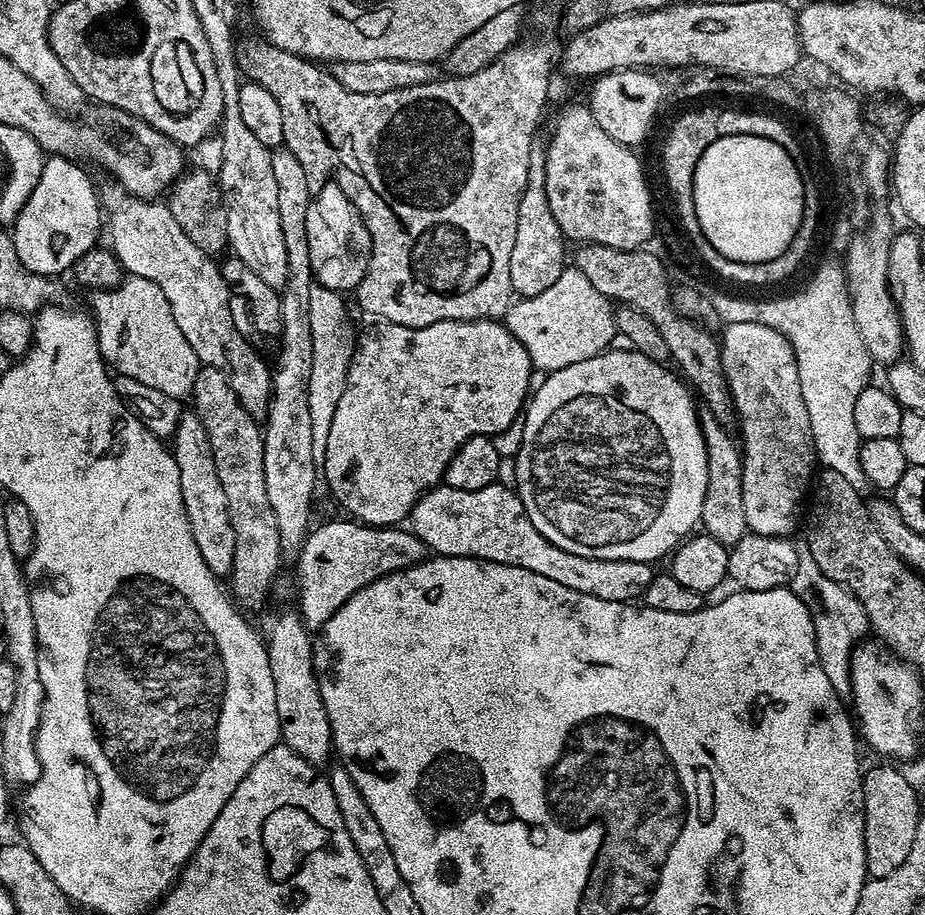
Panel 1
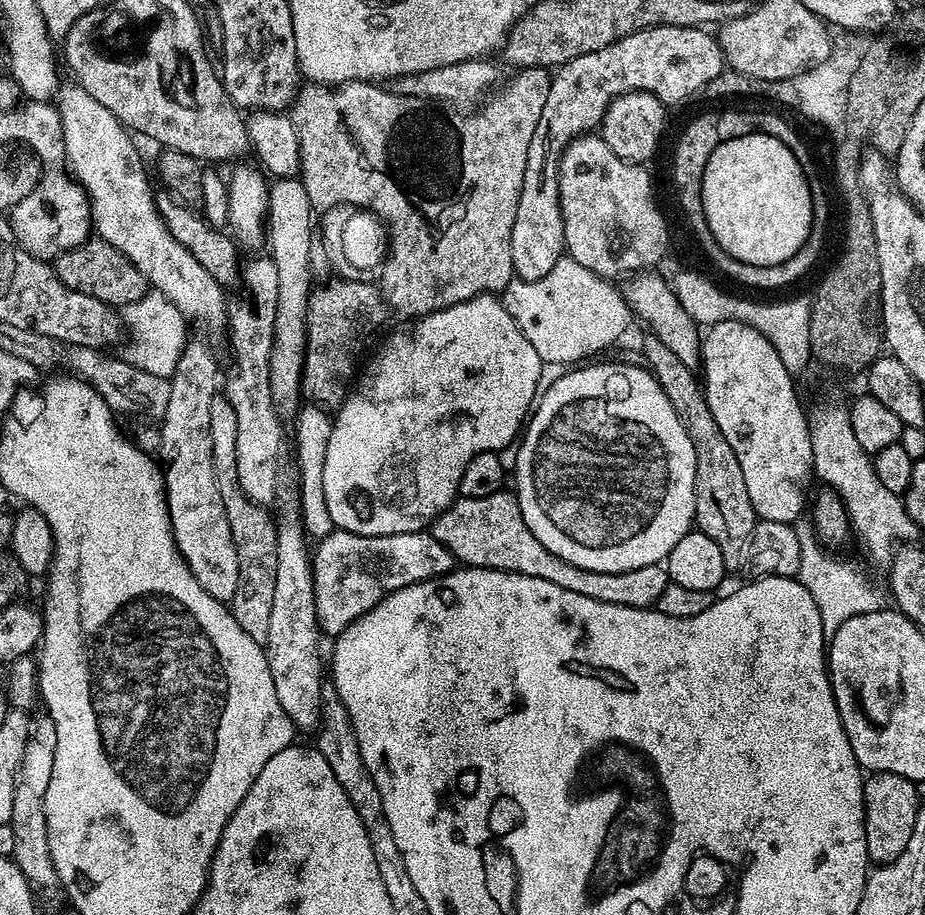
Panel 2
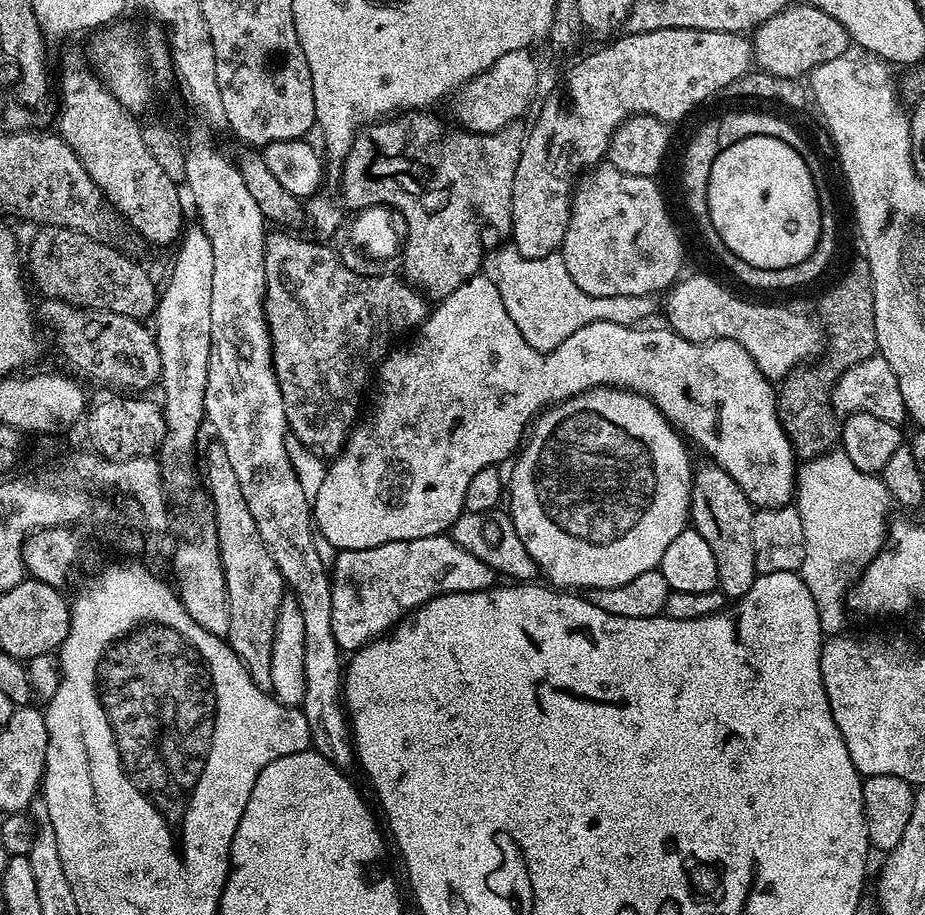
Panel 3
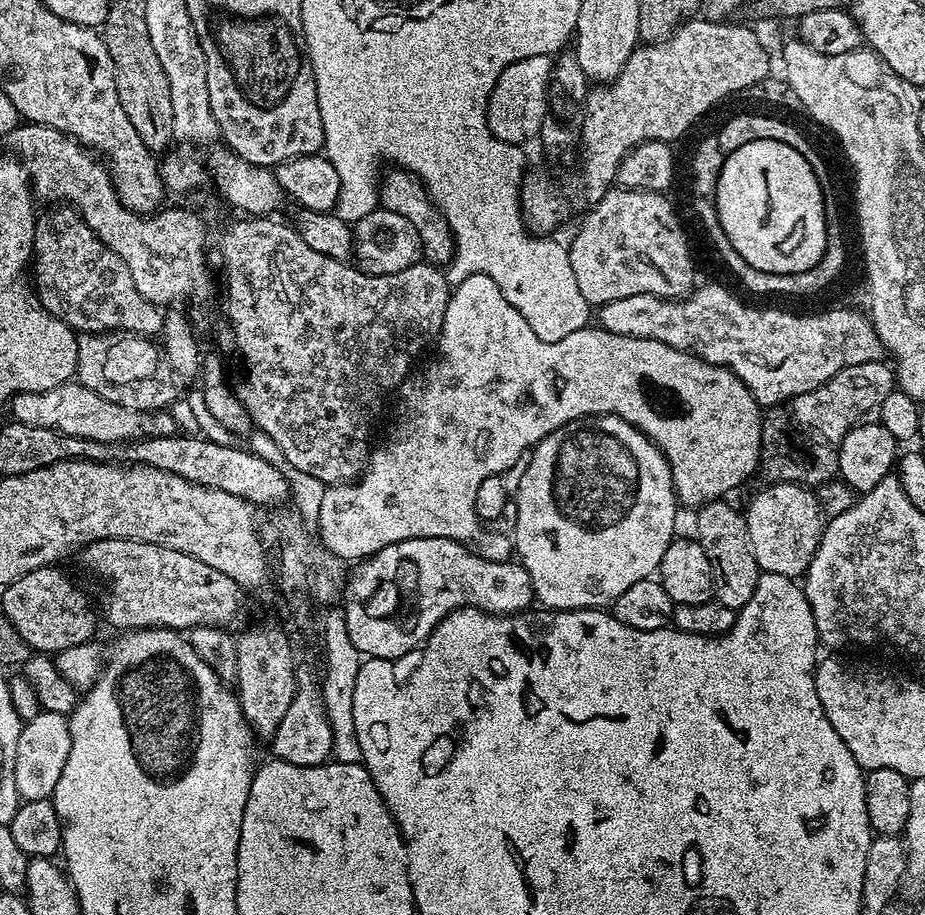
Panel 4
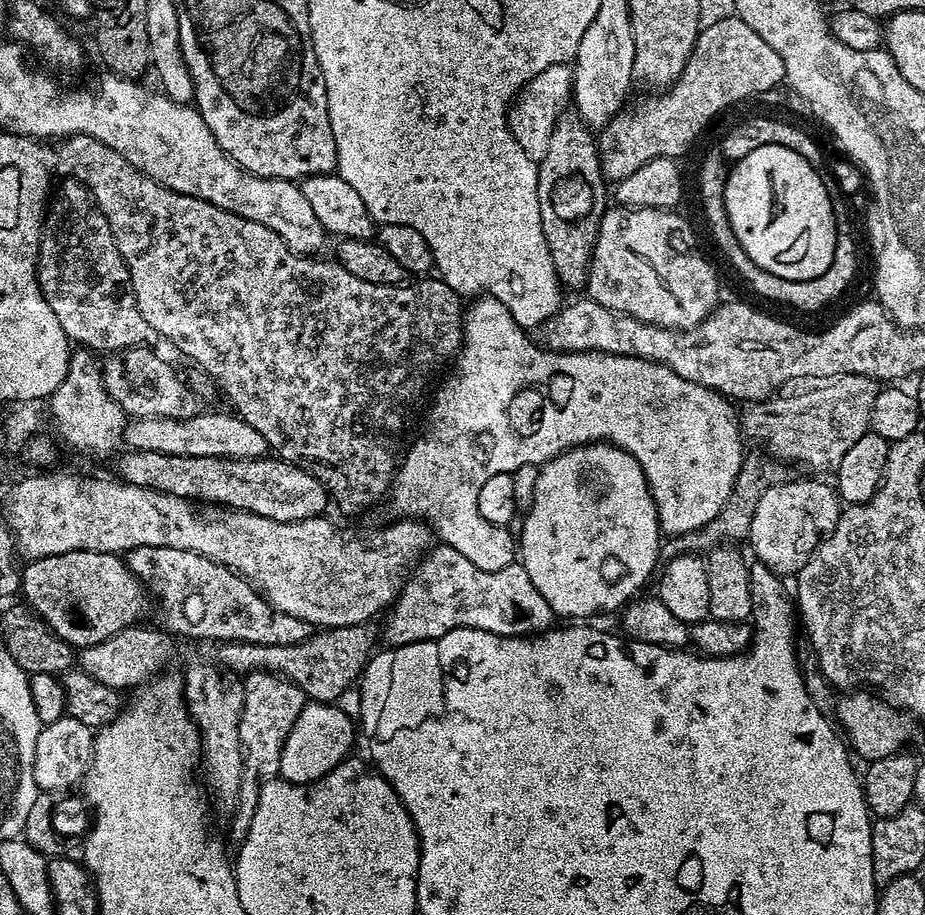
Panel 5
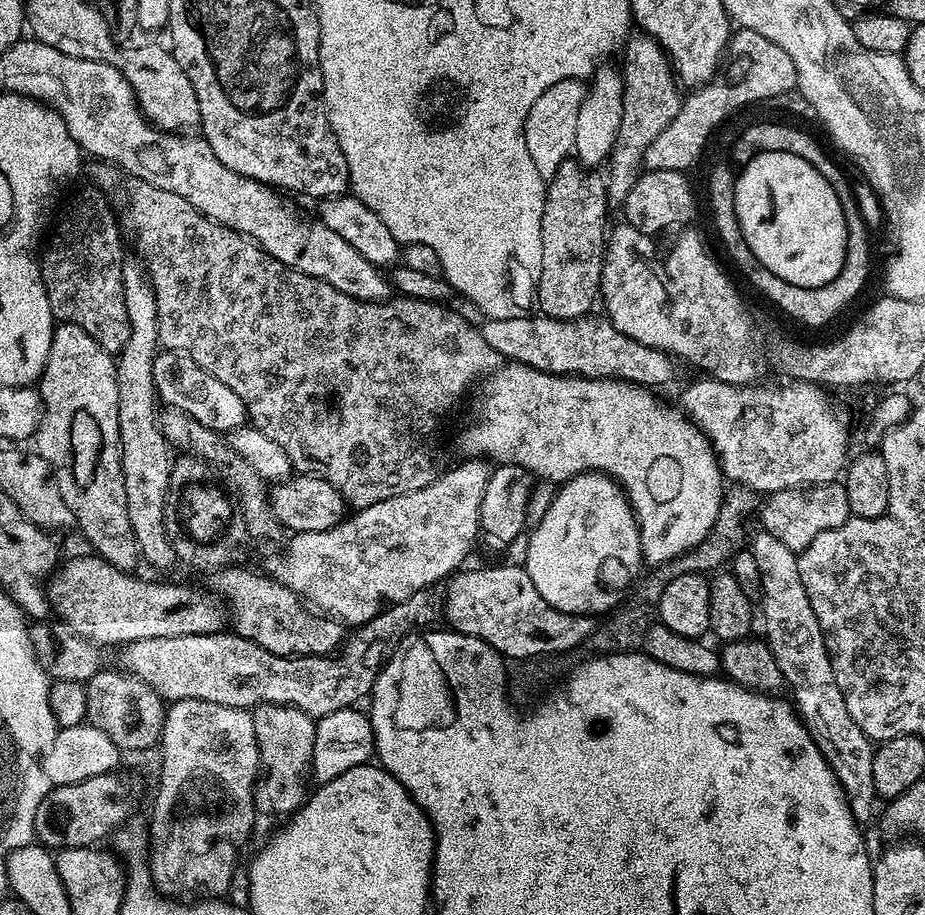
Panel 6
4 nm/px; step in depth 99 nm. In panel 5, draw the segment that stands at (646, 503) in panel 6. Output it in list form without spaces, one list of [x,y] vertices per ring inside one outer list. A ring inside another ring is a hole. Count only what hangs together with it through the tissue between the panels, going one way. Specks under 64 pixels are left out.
[[[481,295],[469,304],[472,305],[469,308],[467,305],[466,311],[463,313],[464,342],[454,357],[454,363],[451,365],[452,373],[437,386],[436,393],[432,396],[432,405],[428,408],[428,417],[424,420],[424,433],[408,449],[406,449],[407,447],[403,449],[402,459],[392,477],[390,501],[392,500],[392,508],[396,511],[397,517],[415,518],[427,524],[440,544],[449,544],[454,550],[458,550],[458,554],[462,554],[462,558],[467,558],[469,562],[474,562],[474,566],[478,566],[478,570],[490,570],[491,572],[506,570],[506,566],[517,563],[517,537],[515,535],[504,536],[508,534],[494,534],[492,524],[486,522],[486,518],[482,518],[482,514],[478,514],[478,490],[482,490],[482,485],[490,478],[494,478],[494,474],[503,472],[516,474],[519,473],[519,468],[524,468],[527,464],[533,464],[533,466],[546,464],[570,448],[593,442],[611,442],[617,448],[629,452],[638,462],[638,466],[642,466],[644,477],[658,510],[660,531],[665,537],[681,536],[687,532],[704,528],[718,514],[718,510],[722,510],[722,506],[734,486],[734,478],[738,478],[738,470],[746,455],[738,412],[737,409],[732,409],[733,401],[729,397],[723,396],[721,392],[715,392],[713,388],[702,386],[698,382],[690,382],[686,378],[674,374],[674,370],[670,370],[665,364],[659,364],[653,360],[643,360],[633,356],[615,356],[605,352],[554,352],[544,346],[539,348],[528,337],[531,335],[525,329],[520,328],[518,322],[514,322],[510,310],[506,310],[506,306],[502,306],[492,296]]]

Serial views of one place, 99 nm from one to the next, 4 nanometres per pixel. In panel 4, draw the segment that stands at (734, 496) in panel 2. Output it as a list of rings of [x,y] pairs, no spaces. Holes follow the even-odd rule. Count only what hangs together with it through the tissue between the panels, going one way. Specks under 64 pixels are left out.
[[[717,498],[695,513],[694,536],[700,541],[702,550],[706,550],[706,558],[710,558],[714,600],[722,606],[739,610],[752,602],[754,590],[760,586],[761,570],[750,546],[750,534],[744,521],[745,513],[741,509],[739,512],[732,504],[724,503],[728,502]]]

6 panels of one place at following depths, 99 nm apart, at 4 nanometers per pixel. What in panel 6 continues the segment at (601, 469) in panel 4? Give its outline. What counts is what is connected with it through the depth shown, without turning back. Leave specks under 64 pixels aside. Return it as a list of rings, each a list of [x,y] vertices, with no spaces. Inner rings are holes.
[[[582,472],[573,480],[565,480],[557,492],[560,493],[549,502],[536,529],[535,524],[531,529],[532,537],[531,532],[527,537],[528,553],[522,559],[523,567],[527,568],[530,582],[534,582],[538,594],[542,594],[550,606],[579,616],[611,613],[621,603],[620,592],[627,593],[641,575],[644,559],[640,549],[640,528],[636,524],[636,513],[628,503],[628,495],[603,472]]]

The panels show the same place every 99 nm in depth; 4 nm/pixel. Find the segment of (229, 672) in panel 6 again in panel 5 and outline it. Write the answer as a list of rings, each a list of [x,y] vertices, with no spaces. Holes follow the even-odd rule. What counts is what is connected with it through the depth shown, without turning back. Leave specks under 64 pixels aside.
[[[371,623],[326,628],[309,635],[301,644],[290,646],[266,646],[265,644],[238,644],[228,642],[223,645],[220,660],[232,672],[275,672],[277,677],[296,684],[312,702],[336,702],[348,687],[355,685],[364,674],[374,649],[377,647],[378,632]],[[133,626],[124,628],[118,634],[106,638],[102,642],[92,644],[88,648],[79,649],[79,671],[89,675],[102,686],[110,686],[117,690],[135,689],[137,686],[151,681],[152,676],[172,656],[173,637],[163,630],[155,632],[152,628]]]

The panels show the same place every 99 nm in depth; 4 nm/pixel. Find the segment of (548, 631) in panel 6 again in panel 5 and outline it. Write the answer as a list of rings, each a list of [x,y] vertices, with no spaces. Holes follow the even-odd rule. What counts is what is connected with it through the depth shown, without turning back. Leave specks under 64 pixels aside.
[[[449,544],[433,547],[426,558],[415,565],[414,571],[405,579],[404,587],[400,589],[387,616],[388,621],[384,624],[384,632],[382,628],[382,636],[383,639],[385,636],[392,646],[437,640],[442,638],[442,634],[455,628],[477,628],[499,636],[531,638],[549,631],[554,624],[552,607],[546,602],[546,598],[542,598],[542,594],[538,594],[538,589],[534,587],[534,582],[530,582],[530,574],[526,574],[523,564],[517,562],[506,566],[506,570],[493,572],[478,570],[474,562],[462,558],[462,554],[458,554],[458,550],[454,550]]]

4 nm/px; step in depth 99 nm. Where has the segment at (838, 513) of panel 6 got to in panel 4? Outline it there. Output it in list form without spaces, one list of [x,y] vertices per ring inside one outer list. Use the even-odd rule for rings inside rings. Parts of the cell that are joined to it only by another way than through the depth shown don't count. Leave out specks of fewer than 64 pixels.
[[[772,482],[767,486],[769,488],[762,489],[749,502],[744,518],[754,558],[761,572],[782,574],[786,578],[803,577],[820,544],[820,533],[826,523],[825,517],[820,517],[821,505],[802,484]]]

